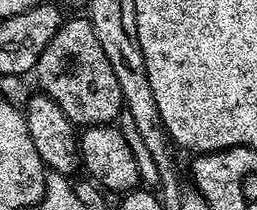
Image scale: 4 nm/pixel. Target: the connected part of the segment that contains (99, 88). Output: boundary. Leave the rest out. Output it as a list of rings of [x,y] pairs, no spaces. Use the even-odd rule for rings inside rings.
[[[64,19],[63,25],[53,34],[49,46],[35,64],[33,76],[39,79],[38,91],[44,96],[53,98],[61,110],[76,126],[93,124],[110,124],[118,121],[119,113],[124,111],[121,87],[109,58],[97,40],[90,19]]]

